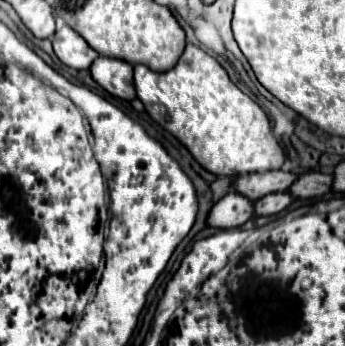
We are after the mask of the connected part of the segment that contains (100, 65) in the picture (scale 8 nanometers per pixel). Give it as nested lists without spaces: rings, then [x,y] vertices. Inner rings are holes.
[[[98,56],[92,62],[90,72],[92,78],[112,96],[118,96],[122,100],[132,100],[136,96],[132,82],[132,64],[118,58]]]

